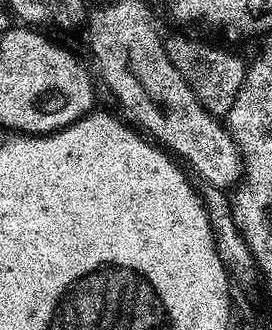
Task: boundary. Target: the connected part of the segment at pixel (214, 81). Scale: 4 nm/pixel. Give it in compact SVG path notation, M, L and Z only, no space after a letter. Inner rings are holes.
M169 33L165 37L164 47L166 48L166 56L170 56L170 64L174 64L174 68L178 68L178 72L182 72L182 80L186 80L186 84L190 84L190 88L194 92L194 96L198 96L202 108L206 108L211 114L217 116L228 115L230 108L234 108L234 100L244 83L245 59L240 59L232 50L223 50L222 47L215 46L212 42L191 38L188 34L171 35Z

